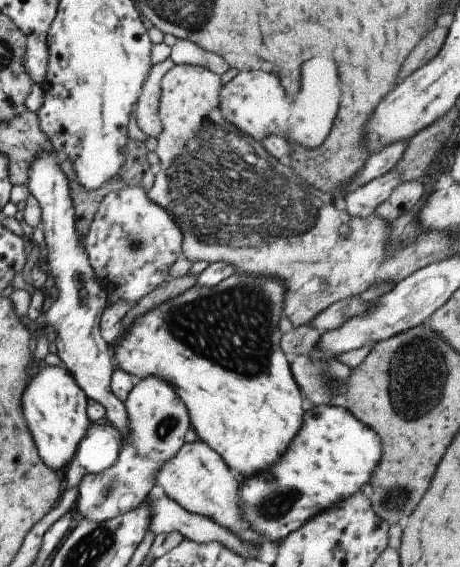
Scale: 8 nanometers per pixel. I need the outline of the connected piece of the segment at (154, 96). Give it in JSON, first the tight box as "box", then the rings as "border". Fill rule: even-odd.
{"box":[135,57,174,137],"border":[[[169,57],[152,67],[147,81],[143,84],[141,95],[138,97],[135,119],[147,137],[159,137],[159,133],[163,131],[158,109],[162,93],[161,81],[174,64],[173,59]]]}

